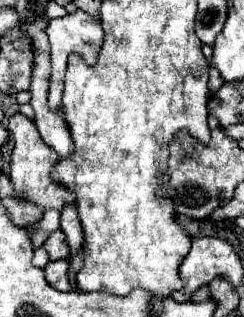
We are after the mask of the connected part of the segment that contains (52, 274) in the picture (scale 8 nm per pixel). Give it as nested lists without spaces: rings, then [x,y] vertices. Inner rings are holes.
[[[69,260],[49,262],[49,264],[45,266],[45,278],[47,278],[47,282],[49,282],[53,288],[57,288],[59,292],[75,292],[77,288],[69,282],[67,270],[69,270]]]

